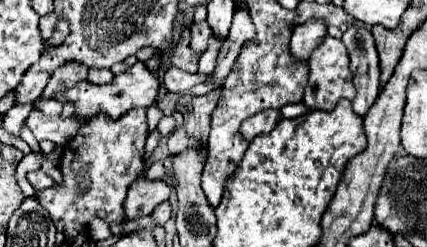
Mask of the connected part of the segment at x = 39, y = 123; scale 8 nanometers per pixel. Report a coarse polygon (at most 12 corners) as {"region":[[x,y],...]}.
{"region":[[32,108],[26,126],[36,140],[66,144],[80,130],[74,116],[44,116]]}

